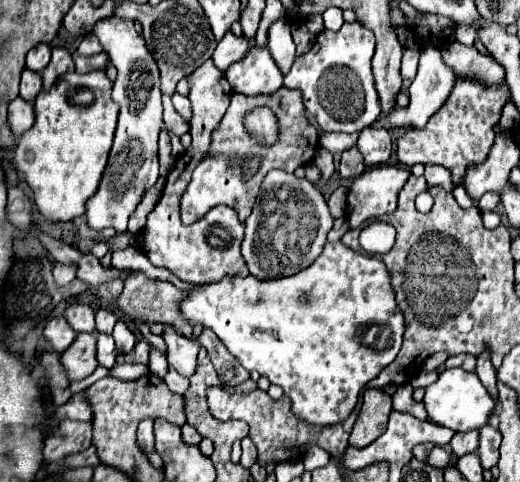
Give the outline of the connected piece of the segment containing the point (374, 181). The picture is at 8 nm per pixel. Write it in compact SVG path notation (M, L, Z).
M376 166L364 170L350 190L346 200L346 216L352 228L358 228L368 218L378 218L396 210L398 192L410 176L408 168Z

